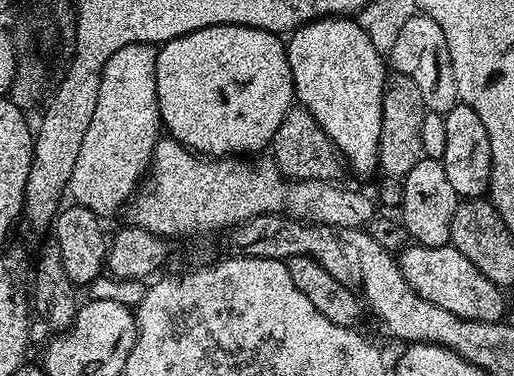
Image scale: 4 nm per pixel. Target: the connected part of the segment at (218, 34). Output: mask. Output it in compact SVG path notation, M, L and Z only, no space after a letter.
M215 24L168 40L156 54L156 97L163 131L192 152L209 158L263 153L260 151L271 145L274 130L294 104L285 41L275 32L241 24Z

